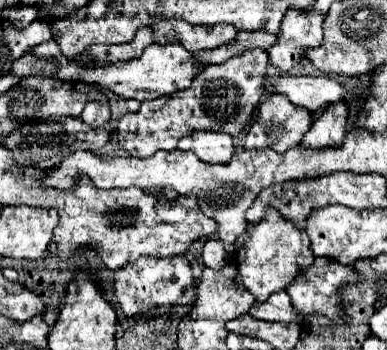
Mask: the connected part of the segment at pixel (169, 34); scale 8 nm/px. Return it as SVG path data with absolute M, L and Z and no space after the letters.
M160 20L152 26L156 44L184 44L188 52L212 50L222 44L228 44L236 38L238 30L232 24L216 24L216 26L192 26L184 20Z

